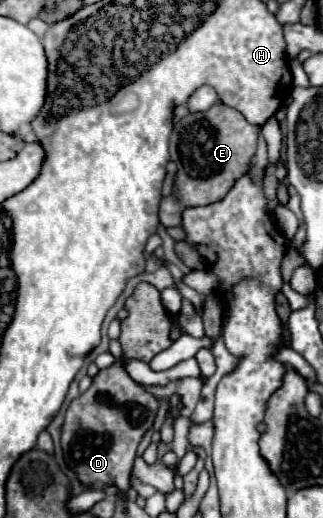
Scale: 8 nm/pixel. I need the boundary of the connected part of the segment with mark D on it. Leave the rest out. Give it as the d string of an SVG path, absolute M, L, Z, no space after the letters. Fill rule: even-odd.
M116 360L112 366L100 370L92 386L70 402L60 442L66 466L84 488L102 484L116 486L118 494L128 494L138 444L142 436L152 430L158 406L160 400L130 378L124 360Z

